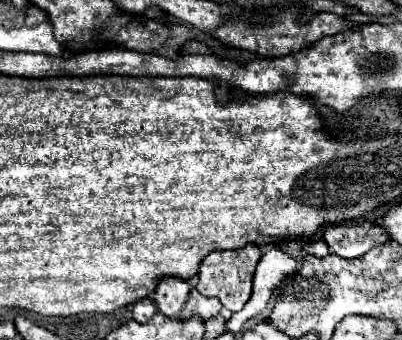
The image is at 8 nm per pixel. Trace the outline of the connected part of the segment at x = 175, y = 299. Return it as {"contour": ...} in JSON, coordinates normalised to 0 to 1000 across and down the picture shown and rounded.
{"contour":[[[413,812],[398,824],[398,835],[383,859],[383,888],[408,929],[443,935],[453,900],[468,882],[468,865],[473,865],[473,835],[463,824]]]}

